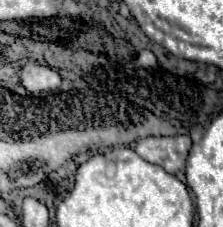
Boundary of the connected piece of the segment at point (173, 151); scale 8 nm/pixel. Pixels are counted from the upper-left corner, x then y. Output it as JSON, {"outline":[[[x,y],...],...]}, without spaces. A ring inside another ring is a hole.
{"outline":[[[160,136],[160,138],[142,138],[136,144],[136,152],[152,162],[162,166],[166,172],[176,174],[178,170],[184,168],[188,150],[192,146],[190,136]]]}

